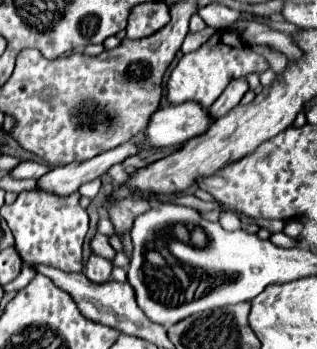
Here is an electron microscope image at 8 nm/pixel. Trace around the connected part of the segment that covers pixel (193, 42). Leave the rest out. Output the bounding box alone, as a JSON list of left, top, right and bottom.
[182,28,216,54]

